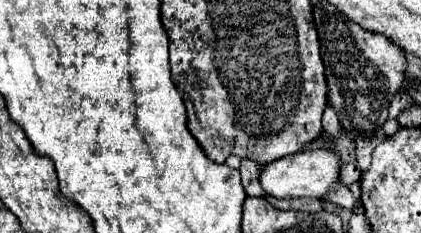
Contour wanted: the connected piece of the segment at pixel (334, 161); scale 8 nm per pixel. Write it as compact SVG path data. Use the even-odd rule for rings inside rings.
M301 150L291 156L285 156L281 160L275 160L273 164L267 164L261 168L261 186L269 196L275 198L317 198L331 204L337 204L345 210L353 210L359 206L359 198L351 194L351 190L339 182L339 170L341 170L341 156L331 150Z

